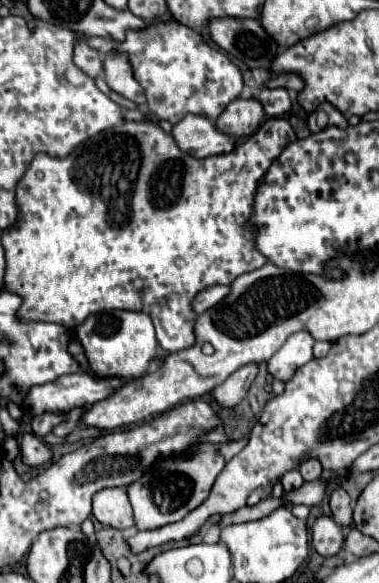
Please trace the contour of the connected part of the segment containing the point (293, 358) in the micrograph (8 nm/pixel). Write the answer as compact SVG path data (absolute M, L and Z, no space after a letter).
M298 331L288 337L284 347L272 355L268 361L268 373L276 379L288 381L294 371L308 361L312 361L312 347L316 339L308 331Z

